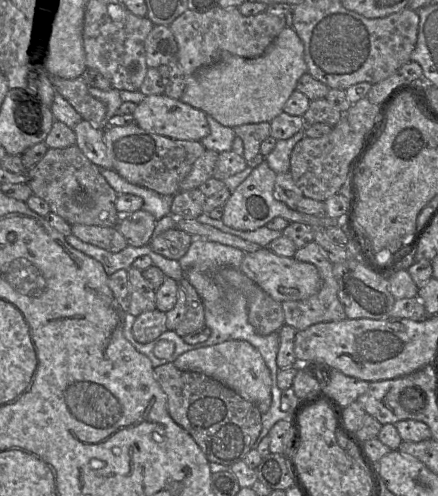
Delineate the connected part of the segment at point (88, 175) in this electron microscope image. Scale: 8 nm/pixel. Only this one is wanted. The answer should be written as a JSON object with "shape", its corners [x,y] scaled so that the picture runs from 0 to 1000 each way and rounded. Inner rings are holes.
{"shape":[[[174,292],[112,298],[100,317],[57,349],[75,391],[98,401],[116,427],[162,454],[265,458],[276,440],[263,417],[269,391],[233,355],[231,339],[210,329]]]}

